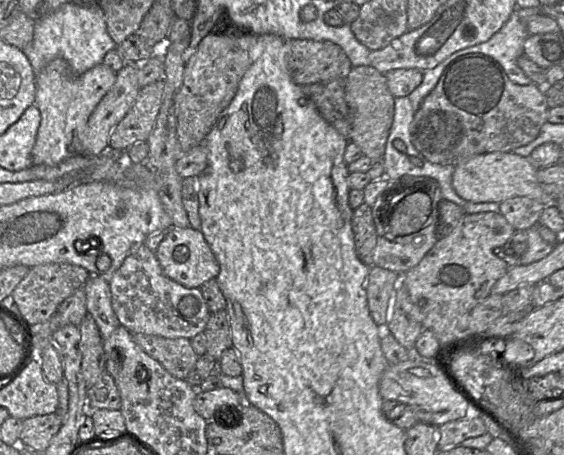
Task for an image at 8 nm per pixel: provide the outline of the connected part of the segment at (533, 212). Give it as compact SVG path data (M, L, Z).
M518 196L500 203L500 213L515 228L528 230L538 223L545 205L534 199Z

